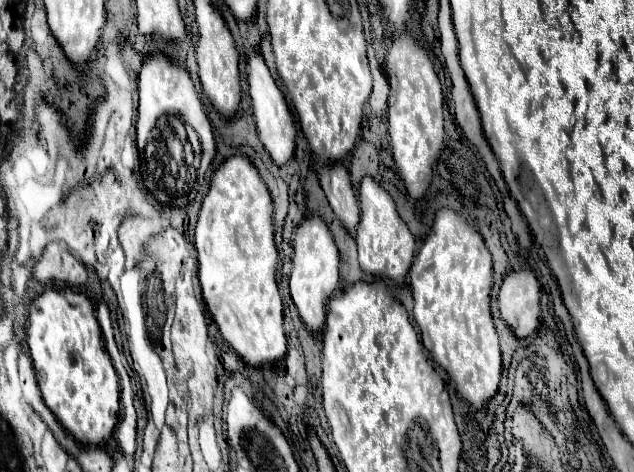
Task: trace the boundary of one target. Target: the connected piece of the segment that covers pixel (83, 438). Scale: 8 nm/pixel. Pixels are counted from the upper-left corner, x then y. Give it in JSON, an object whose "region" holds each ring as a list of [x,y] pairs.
{"region":[[[45,289],[31,305],[27,343],[43,401],[83,445],[103,445],[119,421],[119,377],[103,345],[91,301],[71,289]]]}

